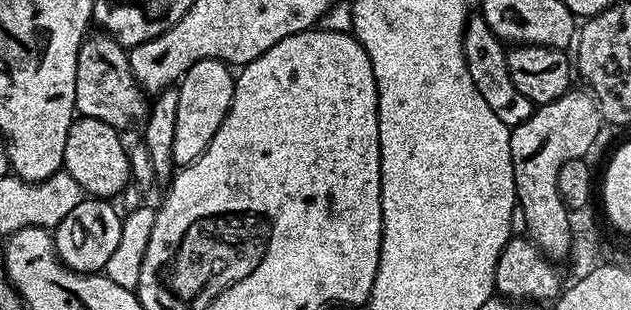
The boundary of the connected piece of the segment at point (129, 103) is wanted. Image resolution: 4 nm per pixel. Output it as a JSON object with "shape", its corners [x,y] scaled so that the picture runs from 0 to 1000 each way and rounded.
{"shape":[[[138,110],[124,165],[120,210],[119,361],[165,390],[200,429],[204,410],[223,413],[235,368],[235,306],[206,229],[206,181],[201,155],[192,152],[176,113]]]}

